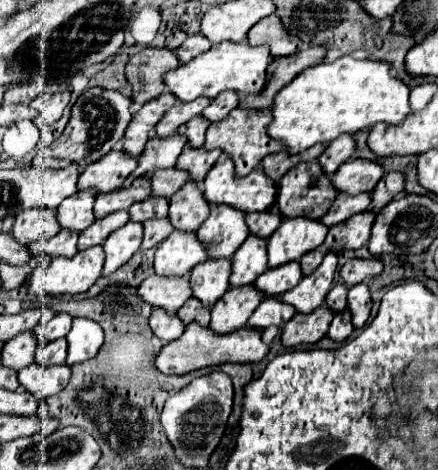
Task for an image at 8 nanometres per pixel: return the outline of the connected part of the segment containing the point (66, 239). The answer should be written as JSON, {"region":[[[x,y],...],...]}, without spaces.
{"region":[[[56,233],[42,247],[40,243],[30,247],[32,255],[52,255],[52,257],[74,257],[78,253],[78,233]]]}

